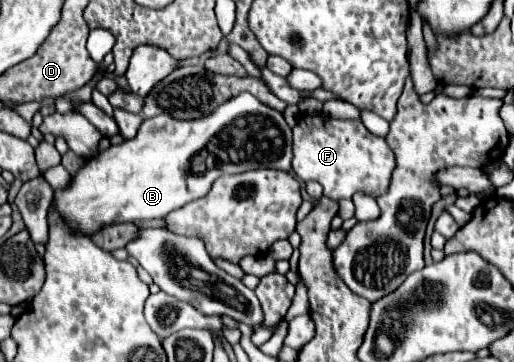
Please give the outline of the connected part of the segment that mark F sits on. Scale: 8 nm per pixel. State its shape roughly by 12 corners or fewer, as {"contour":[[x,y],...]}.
{"contour":[[303,114],[293,172],[327,198],[387,190],[393,152],[363,122]]}

